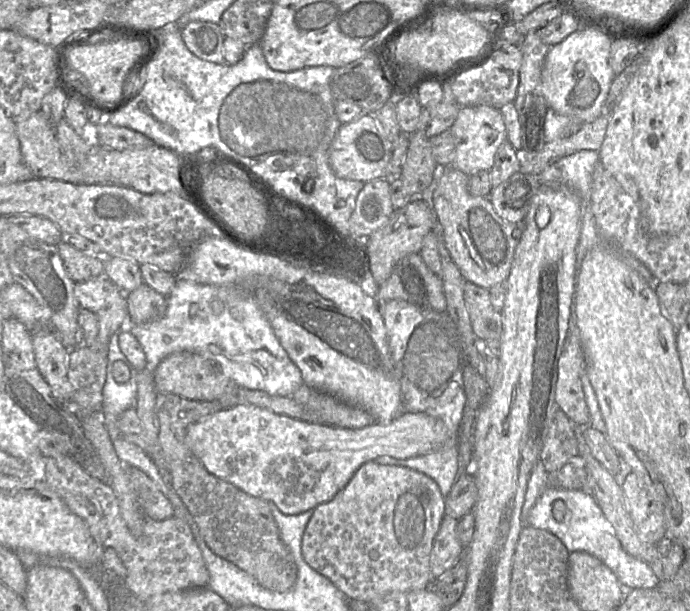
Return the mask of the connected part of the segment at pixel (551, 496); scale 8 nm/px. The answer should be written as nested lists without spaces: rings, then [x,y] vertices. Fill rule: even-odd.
[[[547,488],[530,510],[526,524],[557,536],[569,553],[584,551],[595,556],[614,573],[622,587],[627,590],[653,588],[660,582],[649,564],[624,550],[612,524],[607,520],[592,494],[578,490]],[[557,501],[563,502],[569,512],[569,517],[565,516],[563,521],[556,520],[553,515]]]

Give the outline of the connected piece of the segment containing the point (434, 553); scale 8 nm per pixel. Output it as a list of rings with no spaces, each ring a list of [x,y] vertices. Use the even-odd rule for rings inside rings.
[[[444,516],[434,538],[430,553],[430,570],[433,580],[441,578],[463,554],[464,546],[456,533],[458,521],[453,517]]]

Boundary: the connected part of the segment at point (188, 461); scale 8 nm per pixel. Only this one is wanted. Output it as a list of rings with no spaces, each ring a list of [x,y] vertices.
[[[158,392],[155,400],[159,421],[158,440],[166,468],[171,474],[172,489],[187,507],[209,549],[247,572],[261,586],[277,592],[288,591],[296,581],[297,567],[280,538],[268,502],[212,475],[185,442],[191,424],[223,408],[218,401],[201,402],[173,393]]]

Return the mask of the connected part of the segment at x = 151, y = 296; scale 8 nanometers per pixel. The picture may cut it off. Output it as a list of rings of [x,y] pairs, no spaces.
[[[146,283],[126,294],[128,298],[127,323],[146,323],[162,317],[166,312],[166,297]]]

